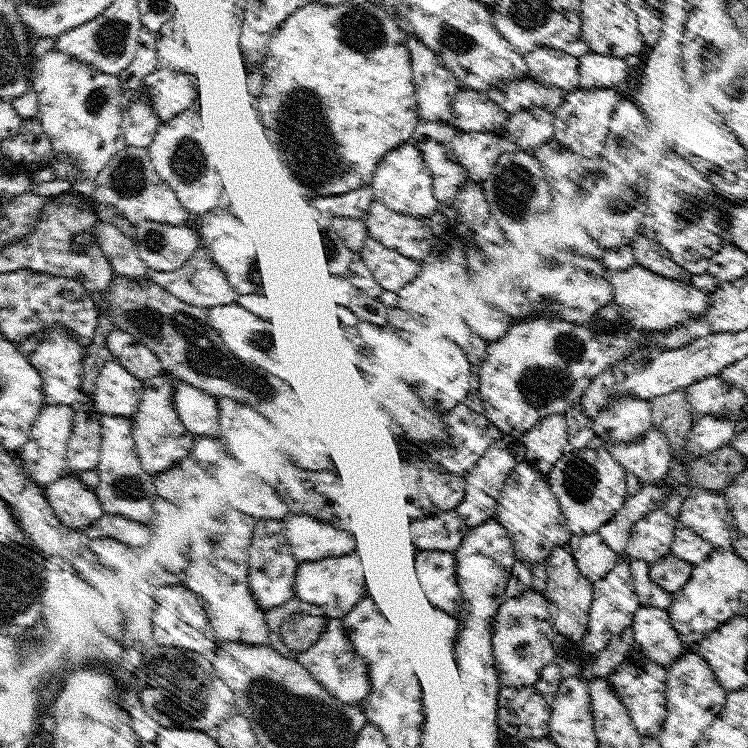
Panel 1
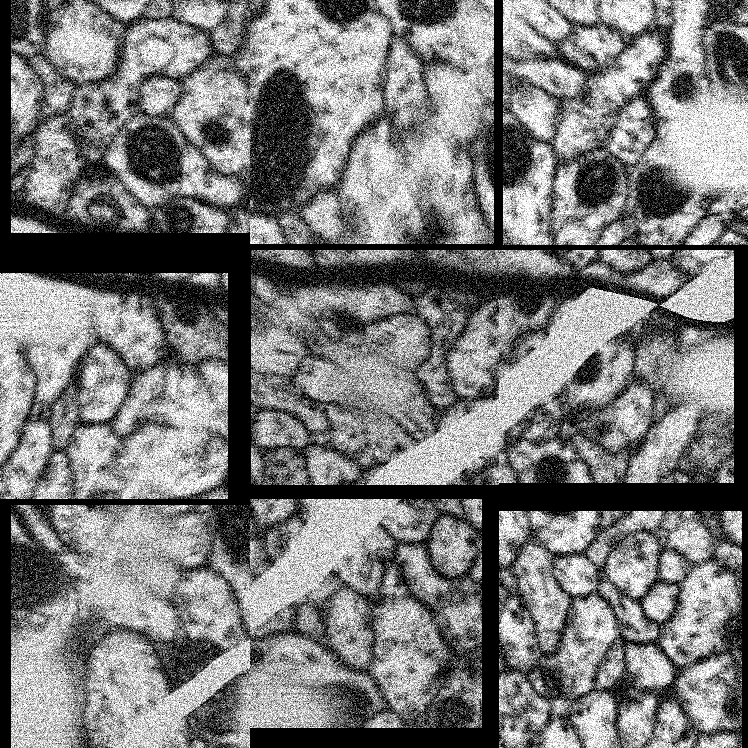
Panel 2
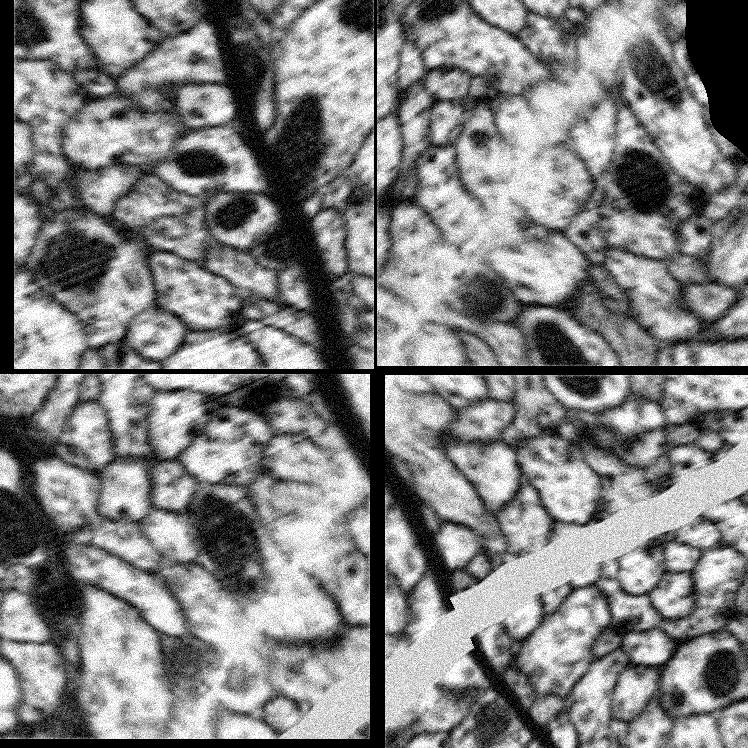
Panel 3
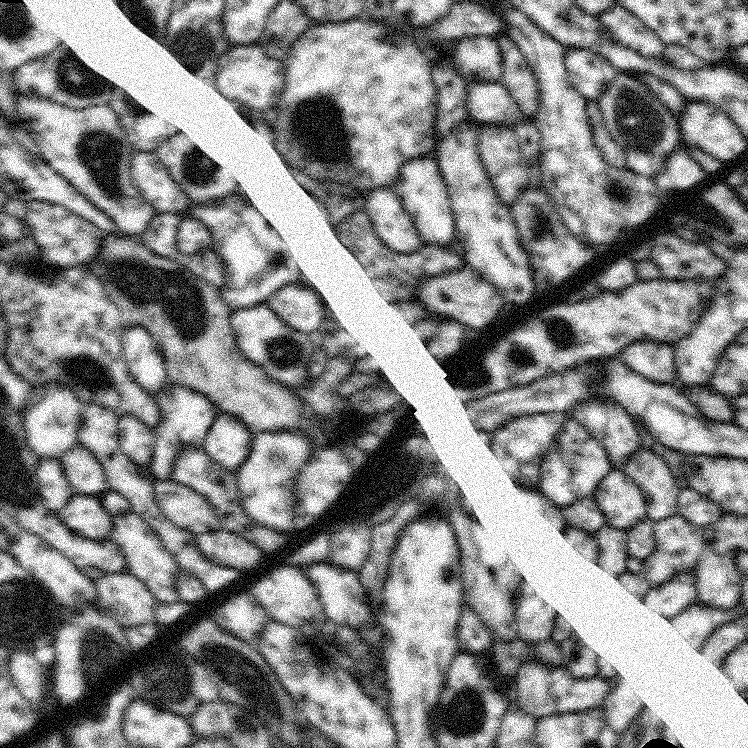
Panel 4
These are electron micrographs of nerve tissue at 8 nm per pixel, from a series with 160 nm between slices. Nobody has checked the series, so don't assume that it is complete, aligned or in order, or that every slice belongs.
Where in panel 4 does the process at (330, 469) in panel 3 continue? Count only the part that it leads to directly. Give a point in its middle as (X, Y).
(229, 549)

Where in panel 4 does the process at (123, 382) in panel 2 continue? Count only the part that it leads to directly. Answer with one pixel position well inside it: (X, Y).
(138, 441)

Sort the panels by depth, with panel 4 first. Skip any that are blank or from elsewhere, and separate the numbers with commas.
4, 1, 2, 3

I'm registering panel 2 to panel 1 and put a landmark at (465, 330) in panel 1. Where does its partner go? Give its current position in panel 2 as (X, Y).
(441, 307)

